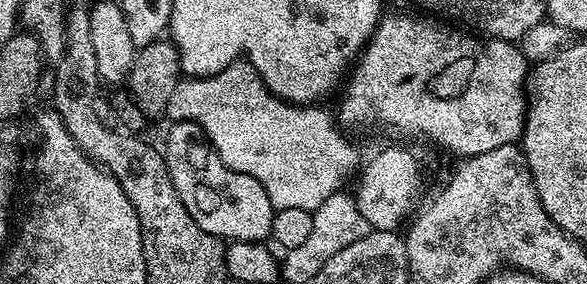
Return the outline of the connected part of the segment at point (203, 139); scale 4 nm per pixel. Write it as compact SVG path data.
M173 122L170 125L169 135L165 138L163 145L163 157L165 167L171 176L171 184L175 184L175 192L179 192L179 200L183 208L203 228L203 232L213 234L216 238L228 240L229 242L265 242L273 232L274 209L267 192L261 184L251 176L243 172L235 172L209 144L209 138L194 122Z

